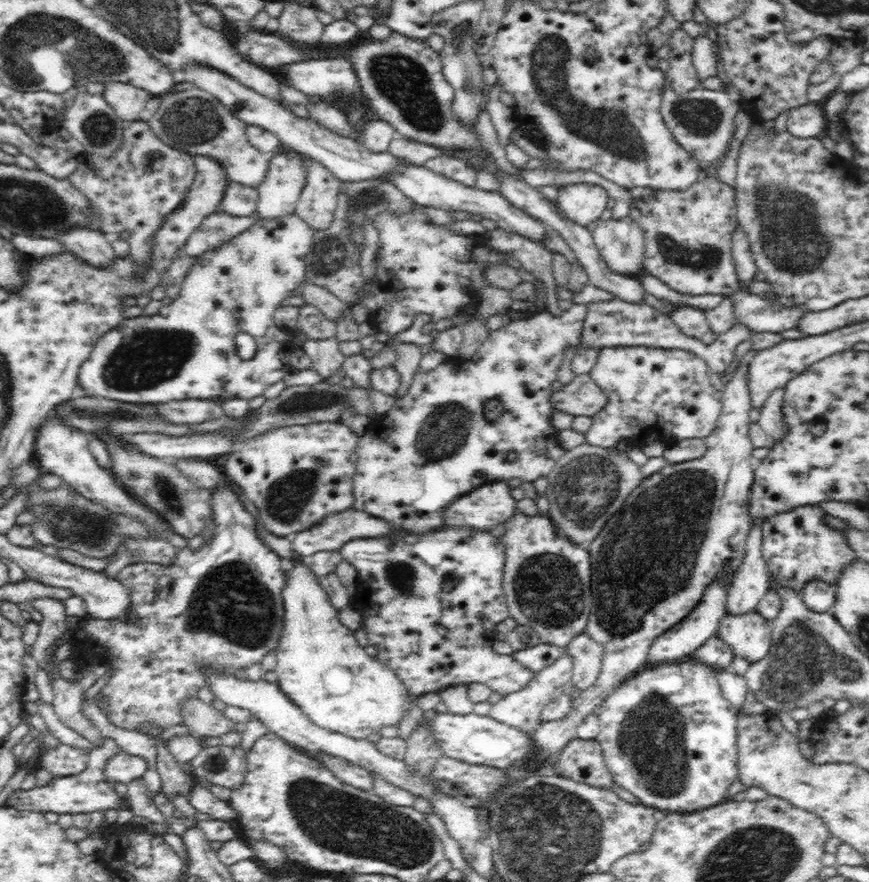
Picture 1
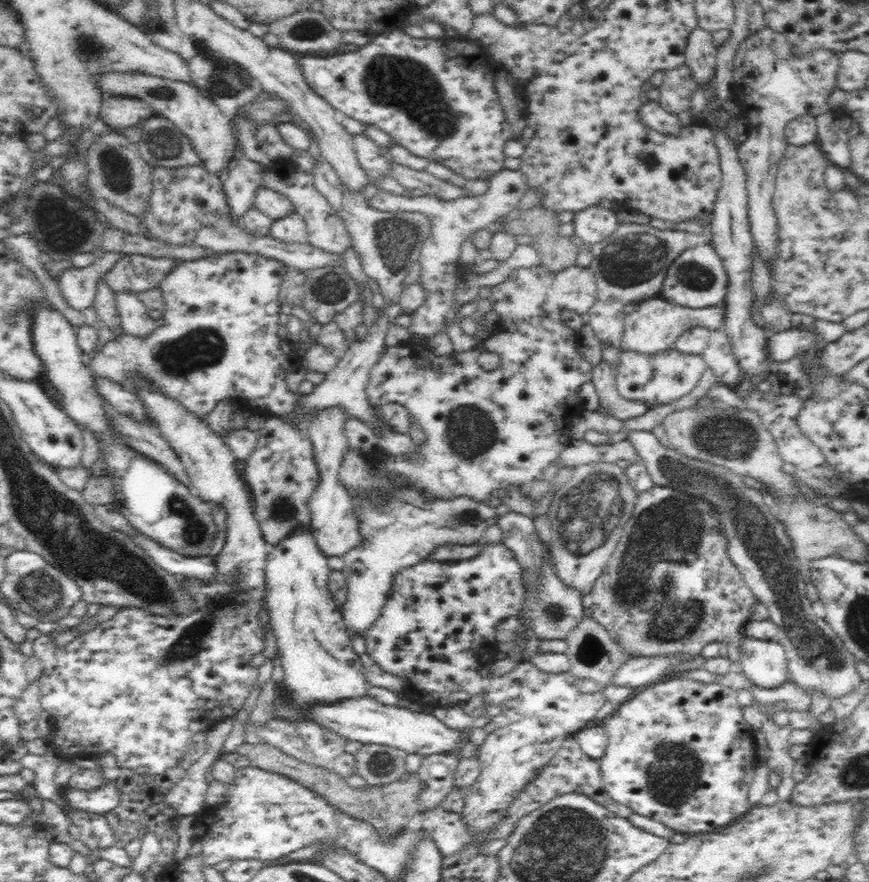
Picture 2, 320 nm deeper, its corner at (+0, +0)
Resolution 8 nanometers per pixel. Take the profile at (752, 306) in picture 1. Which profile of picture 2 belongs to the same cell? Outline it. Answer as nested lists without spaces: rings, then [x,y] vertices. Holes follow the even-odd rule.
[[[646,300],[638,304],[634,310],[626,310],[624,318],[624,332],[621,342],[621,351],[633,350],[642,354],[658,354],[674,348],[676,338],[683,332],[694,327],[706,327],[711,330],[722,328],[725,315],[713,307],[686,308],[676,303],[670,304],[666,300]]]

